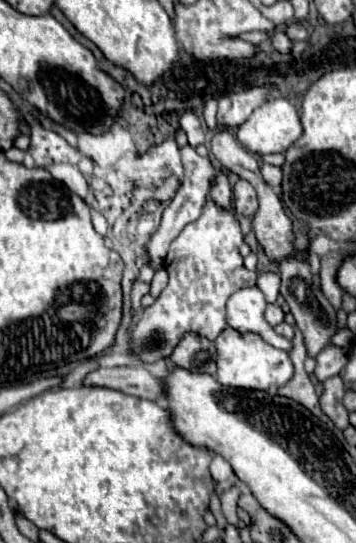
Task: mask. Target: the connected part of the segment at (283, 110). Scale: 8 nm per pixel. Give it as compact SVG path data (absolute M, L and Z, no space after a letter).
M273 99L273 101L263 103L261 107L257 107L251 113L251 117L243 125L239 125L239 129L237 129L237 141L247 151L257 153L257 155L285 153L287 147L291 147L291 143L295 143L301 133L303 133L303 127L299 123L297 109L287 99Z

